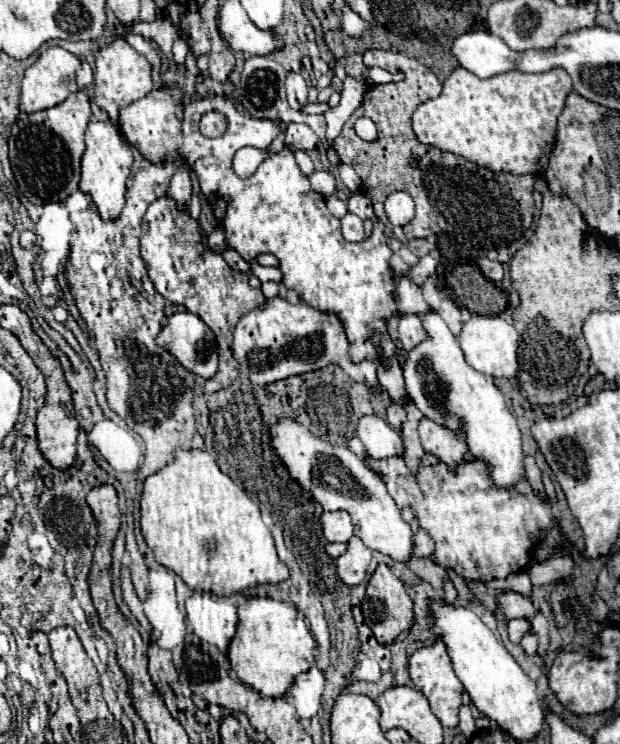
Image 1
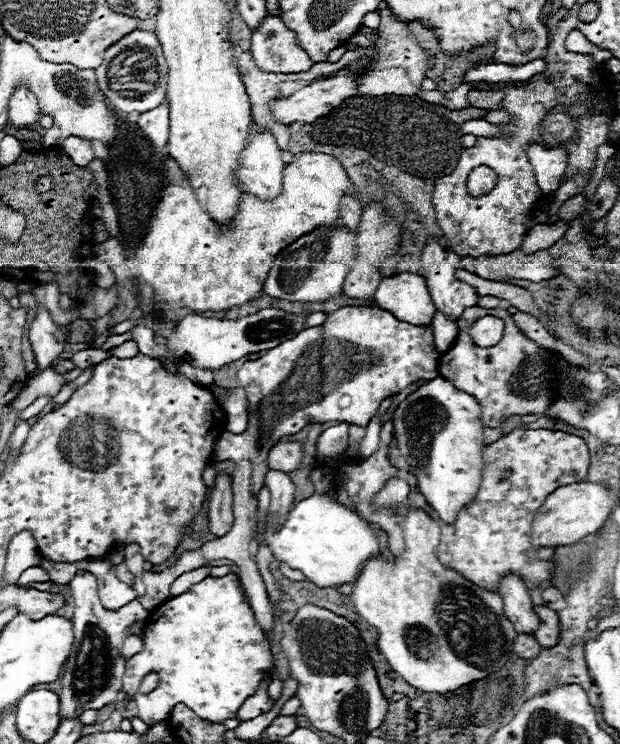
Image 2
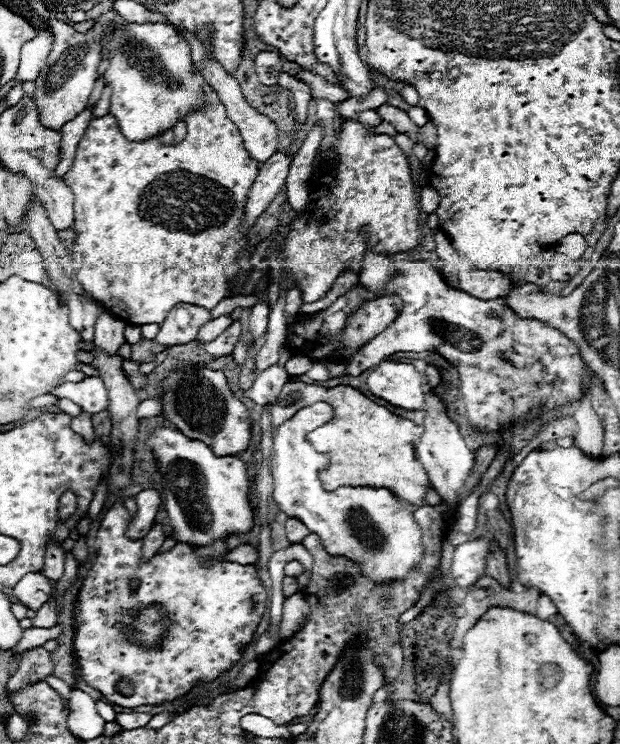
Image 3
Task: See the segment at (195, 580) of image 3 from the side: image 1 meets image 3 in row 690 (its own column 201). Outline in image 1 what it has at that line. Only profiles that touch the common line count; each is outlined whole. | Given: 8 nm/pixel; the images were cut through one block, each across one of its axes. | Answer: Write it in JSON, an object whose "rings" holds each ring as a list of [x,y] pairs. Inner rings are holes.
{"rings":[[[156,82],[154,90],[150,92],[150,104],[142,104],[142,106],[134,104],[134,106],[120,110],[120,130],[126,136],[126,140],[132,146],[136,146],[142,152],[142,156],[154,164],[158,164],[158,160],[162,156],[166,156],[168,160],[184,158],[192,166],[192,170],[198,174],[202,192],[206,196],[220,194],[227,201],[224,230],[226,230],[228,246],[234,248],[246,262],[254,262],[256,256],[264,254],[264,252],[274,254],[280,260],[280,270],[284,274],[282,282],[288,288],[294,288],[296,294],[312,308],[334,314],[342,320],[346,338],[350,342],[348,352],[350,352],[352,362],[362,362],[362,360],[386,362],[388,358],[394,356],[394,342],[390,340],[388,330],[386,330],[388,320],[392,316],[402,316],[402,314],[424,316],[426,312],[430,312],[430,306],[422,298],[420,286],[410,276],[396,274],[394,268],[390,266],[392,250],[388,248],[388,244],[384,246],[384,224],[378,220],[372,228],[372,236],[362,240],[360,244],[346,242],[340,232],[340,220],[328,212],[328,208],[324,204],[324,196],[312,190],[310,180],[300,172],[300,168],[294,160],[294,152],[288,146],[284,146],[278,154],[270,154],[250,178],[242,180],[234,174],[232,158],[234,158],[236,150],[240,150],[244,146],[254,146],[262,152],[268,150],[272,140],[280,132],[280,126],[274,124],[272,120],[256,120],[244,112],[238,112],[238,108],[226,96],[208,96],[202,100],[186,98],[182,94],[182,90],[178,90],[178,88],[160,90],[160,82]],[[212,110],[222,112],[228,118],[226,134],[222,134],[220,138],[206,138],[198,130],[200,118]],[[374,332],[380,334],[380,344],[372,342]]]}

